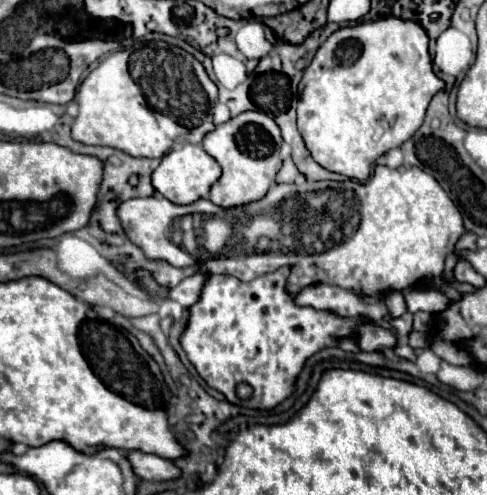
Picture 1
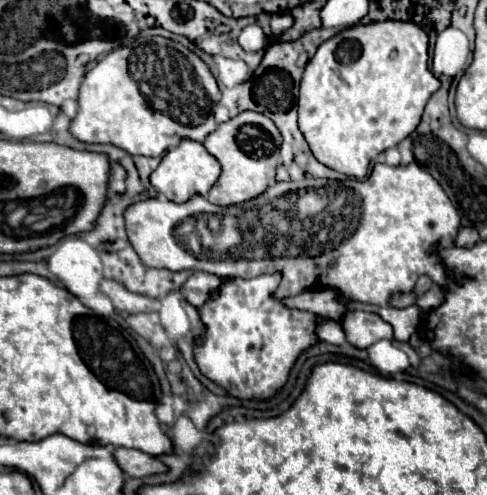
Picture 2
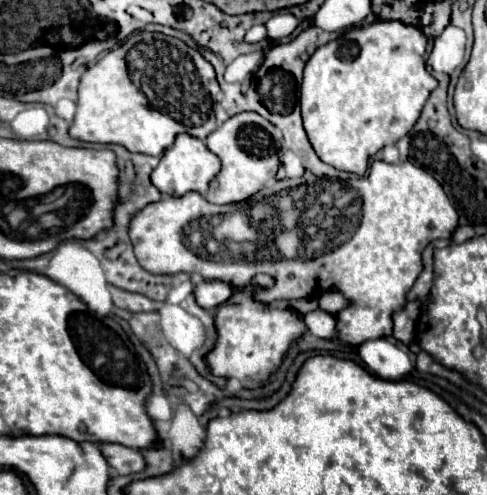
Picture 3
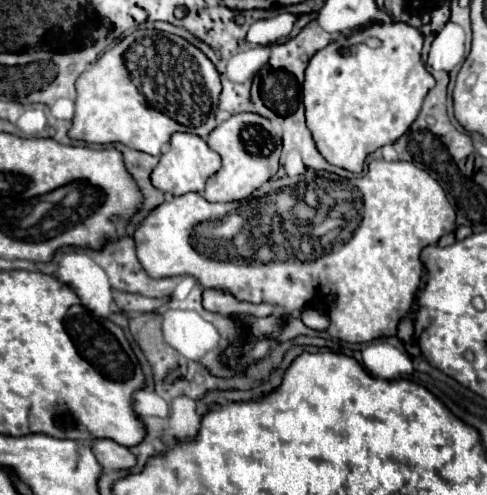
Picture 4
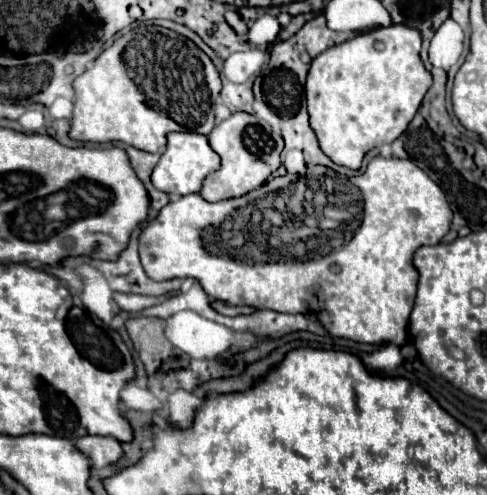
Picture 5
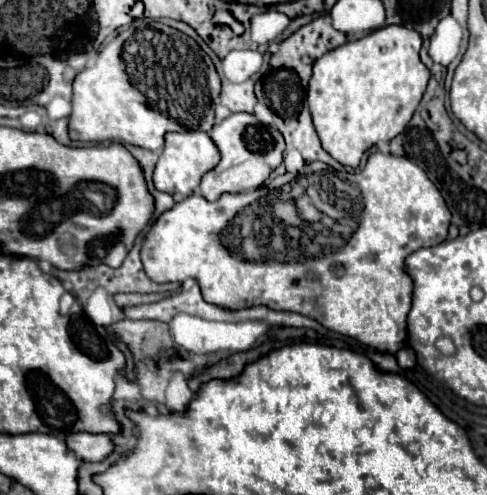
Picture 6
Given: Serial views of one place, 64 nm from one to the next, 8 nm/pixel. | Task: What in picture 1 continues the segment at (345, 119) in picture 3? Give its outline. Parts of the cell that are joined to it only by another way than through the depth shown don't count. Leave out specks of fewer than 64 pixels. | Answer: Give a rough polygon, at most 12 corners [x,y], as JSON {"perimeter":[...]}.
{"perimeter":[[388,16],[328,36],[298,132],[364,182],[444,86],[428,34]]}

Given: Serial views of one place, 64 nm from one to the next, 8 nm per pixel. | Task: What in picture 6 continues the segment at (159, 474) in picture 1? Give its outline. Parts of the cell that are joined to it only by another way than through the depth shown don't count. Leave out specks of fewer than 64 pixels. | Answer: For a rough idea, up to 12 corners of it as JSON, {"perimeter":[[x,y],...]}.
{"perimeter":[[68,434],[66,444],[86,462],[114,452],[108,434]]}

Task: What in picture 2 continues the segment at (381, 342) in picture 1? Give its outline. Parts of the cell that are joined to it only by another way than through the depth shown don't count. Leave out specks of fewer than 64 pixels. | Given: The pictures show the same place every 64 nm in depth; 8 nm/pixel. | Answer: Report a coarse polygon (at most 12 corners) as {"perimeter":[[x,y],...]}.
{"perimeter":[[374,312],[342,320],[346,340],[368,348],[394,340],[392,326]]}

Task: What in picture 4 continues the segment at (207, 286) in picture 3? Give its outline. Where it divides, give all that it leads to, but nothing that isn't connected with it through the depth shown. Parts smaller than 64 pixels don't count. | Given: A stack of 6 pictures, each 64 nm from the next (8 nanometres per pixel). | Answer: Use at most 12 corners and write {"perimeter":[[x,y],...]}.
{"perimeter":[[202,288],[202,304],[210,312],[268,316],[272,304],[248,304],[228,290]]}

